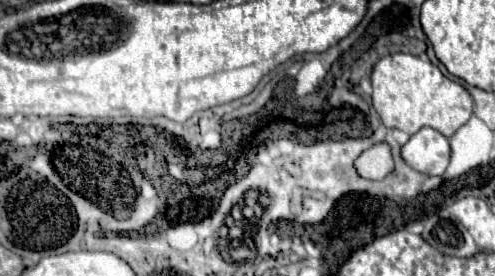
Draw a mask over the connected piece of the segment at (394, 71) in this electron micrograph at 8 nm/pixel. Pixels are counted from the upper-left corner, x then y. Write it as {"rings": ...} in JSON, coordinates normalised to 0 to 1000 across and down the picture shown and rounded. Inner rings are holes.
{"rings":[[[806,188],[774,203],[754,239],[749,312],[749,370],[770,420],[770,442],[782,464],[802,464],[822,486],[838,486],[846,464],[867,457],[895,493],[915,493],[956,413],[952,341],[931,304],[899,283],[879,232],[855,225],[834,196]]]}

